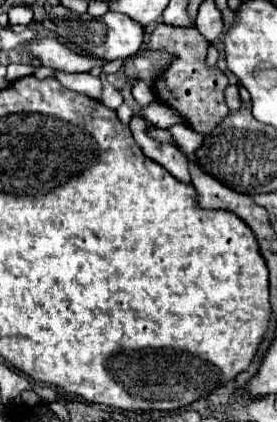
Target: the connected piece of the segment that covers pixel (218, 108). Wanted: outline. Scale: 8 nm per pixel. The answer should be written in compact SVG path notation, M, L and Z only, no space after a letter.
M158 24L148 44L150 50L166 50L176 56L172 66L160 76L164 80L158 80L160 84L156 84L154 88L158 100L180 112L188 120L188 124L202 134L212 132L212 128L216 128L216 124L220 124L220 120L228 116L228 106L224 102L224 88L228 86L228 78L218 68L206 66L208 46L210 44L200 36L196 28L172 28L168 24Z

